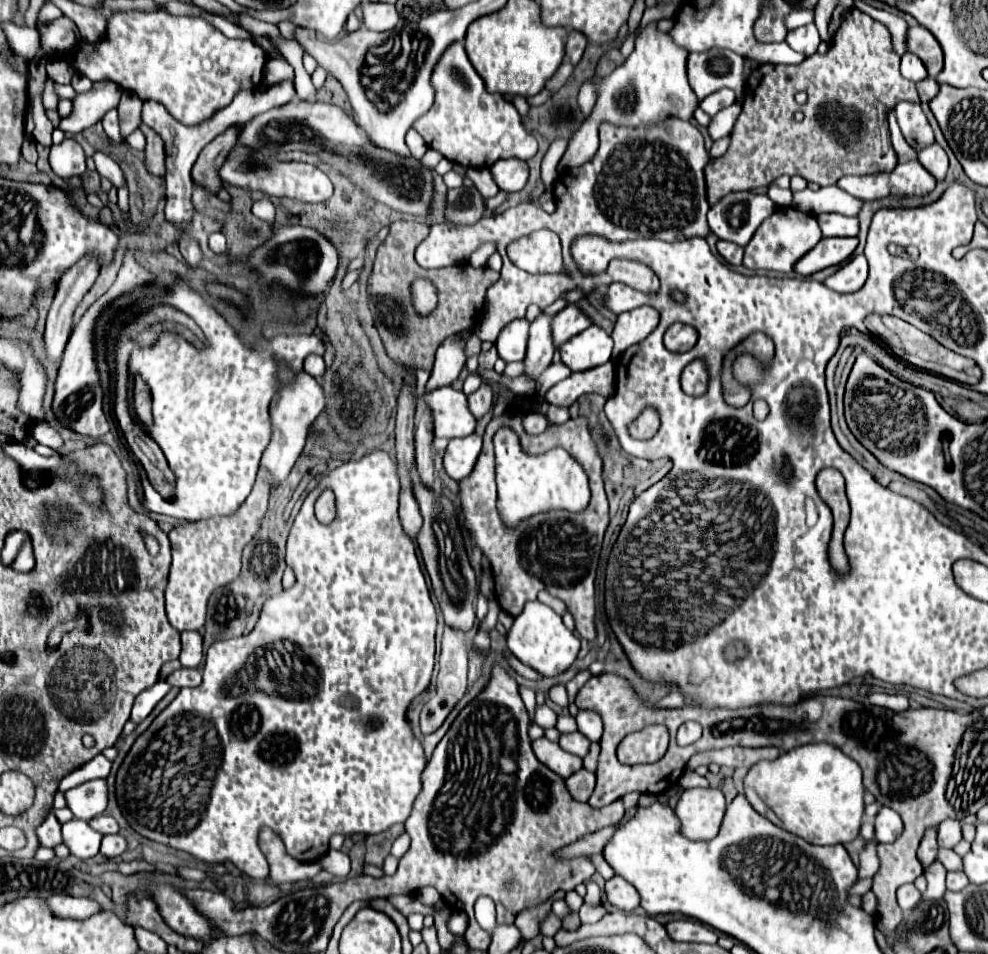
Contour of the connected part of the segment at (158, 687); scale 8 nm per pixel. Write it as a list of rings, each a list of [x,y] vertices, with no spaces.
[[[159,680],[153,688],[143,690],[143,692],[135,698],[133,712],[131,712],[131,720],[137,722],[137,724],[143,722],[143,720],[151,714],[151,710],[157,706],[157,702],[159,702],[169,690],[171,690],[171,686],[169,686],[167,682],[163,682],[163,680]]]

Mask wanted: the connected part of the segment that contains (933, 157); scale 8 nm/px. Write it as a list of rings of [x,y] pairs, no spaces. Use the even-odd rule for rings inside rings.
[[[933,144],[925,150],[919,152],[919,162],[921,166],[937,180],[945,180],[945,174],[947,174],[947,168],[949,168],[949,162],[947,162],[947,154],[945,150],[939,146],[939,144]]]

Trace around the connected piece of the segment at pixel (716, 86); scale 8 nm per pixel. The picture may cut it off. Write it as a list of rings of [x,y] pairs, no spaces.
[[[711,48],[703,54],[689,54],[687,58],[687,78],[689,86],[699,100],[721,90],[741,90],[743,88],[743,66],[745,60],[733,50]]]

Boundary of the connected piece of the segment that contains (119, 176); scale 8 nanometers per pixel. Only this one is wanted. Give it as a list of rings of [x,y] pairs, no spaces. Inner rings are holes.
[[[95,152],[93,154],[93,160],[95,160],[95,166],[97,166],[97,172],[101,176],[105,176],[115,188],[121,188],[125,184],[125,178],[123,178],[123,172],[119,168],[117,162],[113,162],[107,154],[101,154],[101,152]]]

